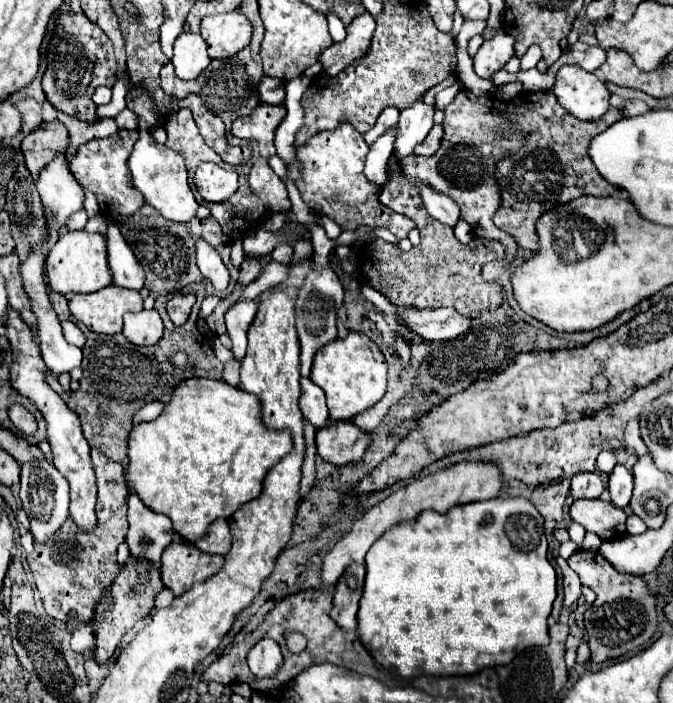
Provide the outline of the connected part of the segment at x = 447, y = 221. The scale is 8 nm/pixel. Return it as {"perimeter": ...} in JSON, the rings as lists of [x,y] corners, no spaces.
{"perimeter":[[[414,183],[414,187],[420,191],[422,203],[426,207],[426,211],[438,219],[440,223],[454,227],[456,221],[460,219],[460,209],[458,203],[452,201],[450,197],[446,197],[444,193],[438,193],[436,189],[430,189],[430,185],[422,185],[422,183]]]}

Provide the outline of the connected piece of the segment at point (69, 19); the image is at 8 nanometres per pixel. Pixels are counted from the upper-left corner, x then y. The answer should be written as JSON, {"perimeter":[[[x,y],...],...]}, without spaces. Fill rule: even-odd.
{"perimeter":[[[58,13],[56,33],[46,49],[46,73],[42,77],[42,89],[46,99],[62,113],[86,123],[96,123],[96,105],[92,93],[96,87],[112,87],[116,83],[116,59],[106,33],[94,25],[84,13]]]}

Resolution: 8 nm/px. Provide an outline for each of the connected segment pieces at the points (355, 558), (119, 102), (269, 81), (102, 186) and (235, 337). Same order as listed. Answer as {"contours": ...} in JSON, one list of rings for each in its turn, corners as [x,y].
{"contours":[[[[458,463],[452,467],[446,467],[434,475],[428,477],[420,477],[416,481],[412,481],[410,485],[394,491],[390,497],[386,497],[384,501],[380,501],[378,505],[374,505],[368,513],[364,513],[350,529],[350,533],[346,533],[322,559],[322,569],[320,569],[320,579],[326,587],[334,587],[338,577],[344,573],[344,569],[350,563],[360,563],[364,565],[364,555],[368,553],[370,545],[388,529],[392,529],[394,525],[408,521],[412,517],[418,517],[422,511],[438,511],[438,513],[446,513],[456,505],[462,503],[474,503],[474,501],[484,501],[484,499],[492,499],[498,497],[502,487],[500,481],[500,471],[496,465],[490,463]]],[[[124,79],[118,81],[114,87],[112,87],[112,101],[108,105],[102,105],[98,107],[98,119],[102,117],[116,117],[124,107],[126,107],[126,85],[124,85]]],[[[264,77],[260,81],[260,99],[264,103],[270,103],[270,105],[282,105],[284,103],[284,85],[274,79],[274,77]]],[[[120,129],[112,137],[94,139],[94,141],[80,145],[78,153],[74,155],[74,159],[70,163],[70,171],[76,177],[76,181],[96,195],[100,213],[116,223],[126,221],[126,217],[130,217],[130,213],[136,213],[144,205],[142,193],[136,187],[132,187],[130,173],[126,171],[126,159],[130,157],[136,139],[138,139],[138,131]]],[[[258,299],[238,301],[234,307],[226,311],[226,327],[232,339],[232,353],[238,361],[242,361],[246,355],[246,329],[256,315],[256,307],[258,307]]]]}

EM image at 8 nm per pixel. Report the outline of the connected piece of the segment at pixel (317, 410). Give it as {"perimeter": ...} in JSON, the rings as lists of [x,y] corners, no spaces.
{"perimeter":[[[306,377],[300,379],[300,387],[302,387],[300,411],[304,413],[304,417],[316,429],[322,429],[330,421],[328,407],[326,407],[326,399],[324,399],[324,391],[318,385],[314,385],[310,379],[306,379]]]}

